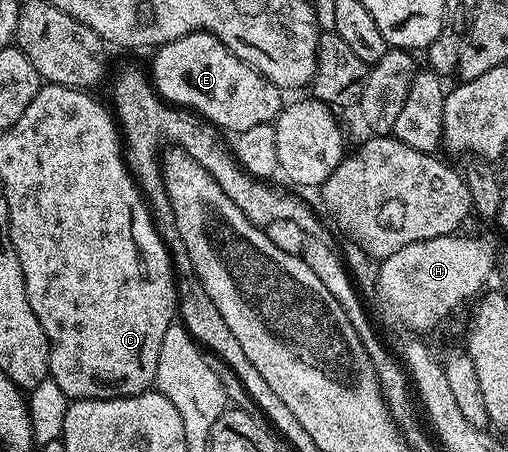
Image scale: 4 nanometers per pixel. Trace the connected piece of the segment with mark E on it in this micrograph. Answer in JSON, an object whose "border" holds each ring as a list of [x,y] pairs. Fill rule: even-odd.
{"border":[[[193,32],[185,34],[184,37],[177,38],[176,41],[171,41],[168,44],[159,46],[154,54],[156,54],[155,61],[152,62],[151,68],[149,67],[149,75],[154,83],[156,92],[158,92],[167,103],[194,112],[196,116],[208,120],[209,123],[215,125],[216,128],[222,130],[224,133],[234,134],[241,130],[249,130],[253,126],[272,123],[279,117],[280,112],[282,112],[285,107],[285,99],[283,100],[284,93],[278,86],[265,79],[256,68],[251,68],[244,60],[237,58],[237,54],[233,54],[228,50],[212,32]]]}

